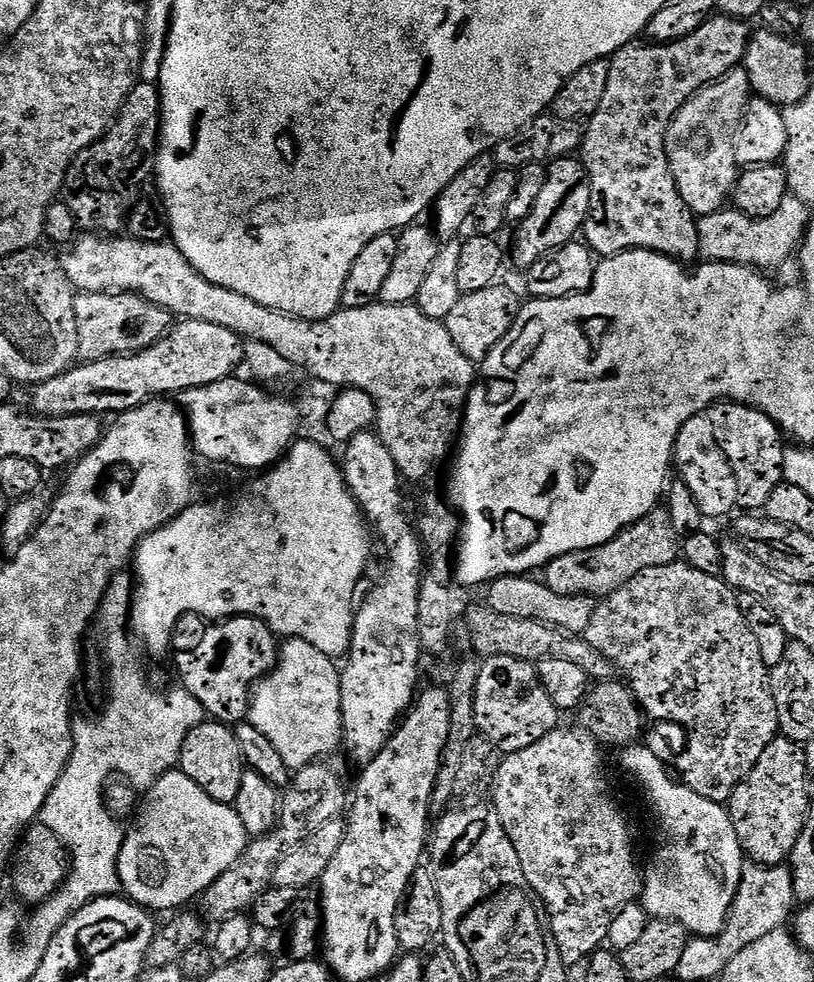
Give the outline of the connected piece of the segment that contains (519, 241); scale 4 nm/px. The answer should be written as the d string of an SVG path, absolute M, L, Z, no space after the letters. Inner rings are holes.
M576 158L553 160L547 165L545 186L529 216L515 229L516 241L512 244L512 260L520 270L528 269L543 256L555 252L563 244L573 243L581 235L584 219L590 210L590 182L583 163Z

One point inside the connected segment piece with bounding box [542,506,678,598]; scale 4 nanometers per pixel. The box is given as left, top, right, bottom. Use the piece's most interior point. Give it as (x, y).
(598, 572)

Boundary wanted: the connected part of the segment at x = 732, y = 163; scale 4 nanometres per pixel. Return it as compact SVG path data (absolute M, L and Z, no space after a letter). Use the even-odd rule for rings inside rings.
M742 66L732 68L721 80L707 84L702 90L694 93L670 122L664 143L666 158L672 171L672 178L678 186L678 194L682 194L682 202L686 202L688 209L697 218L706 214L714 214L719 208L729 203L738 175L738 165L734 154L736 132L740 128L744 110L752 95L752 84L748 81L747 70Z

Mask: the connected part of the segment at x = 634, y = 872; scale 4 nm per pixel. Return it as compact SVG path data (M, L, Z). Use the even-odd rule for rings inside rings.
M579 726L573 728L556 727L553 732L546 734L534 746L526 746L526 750L507 753L500 761L500 769L496 775L496 783L491 789L491 803L494 805L498 818L510 838L514 842L514 850L518 850L518 862L522 862L522 874L526 874L526 882L531 886L539 903L552 915L550 920L550 936L558 945L558 954L564 959L565 965L583 965L607 941L610 922L614 922L614 914L622 910L622 906L637 903L642 892L642 868L636 865L636 852L632 849L632 828L624 817L622 809L616 805L614 797L608 793L608 780L604 777L604 756L602 746L589 732Z

